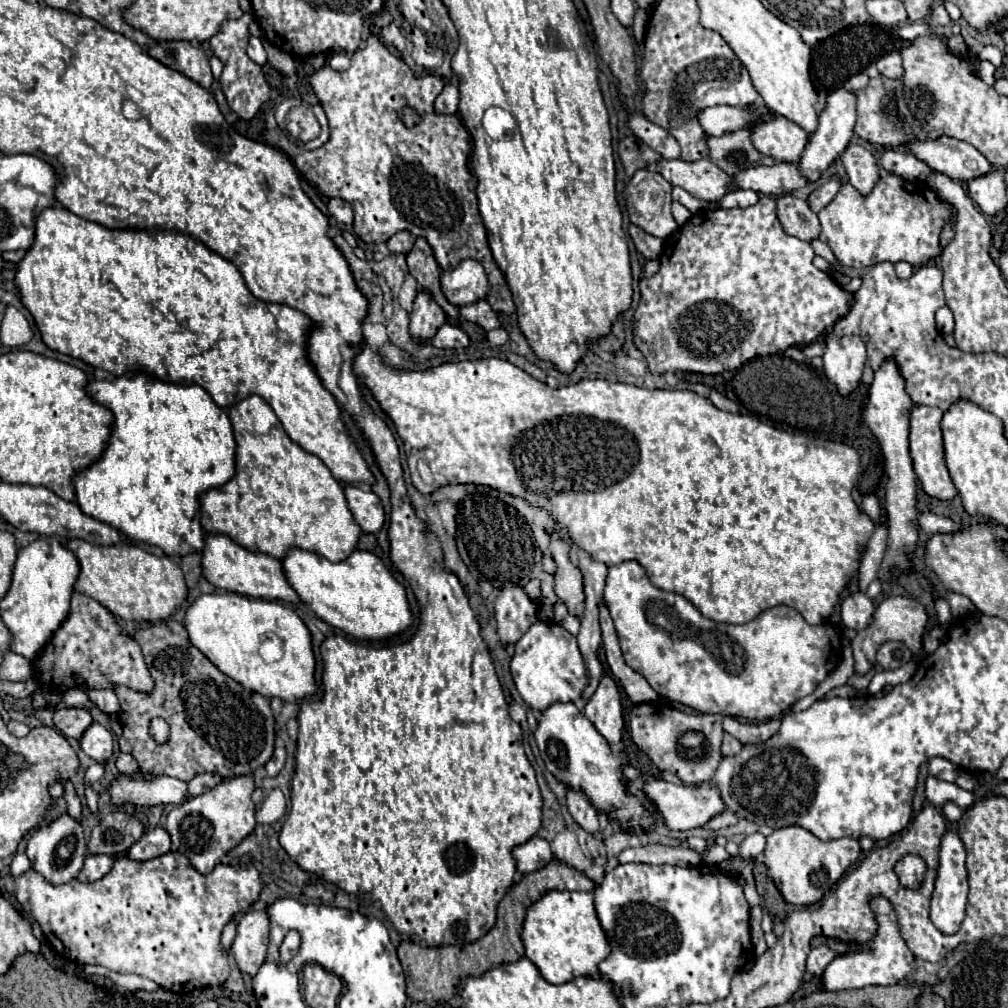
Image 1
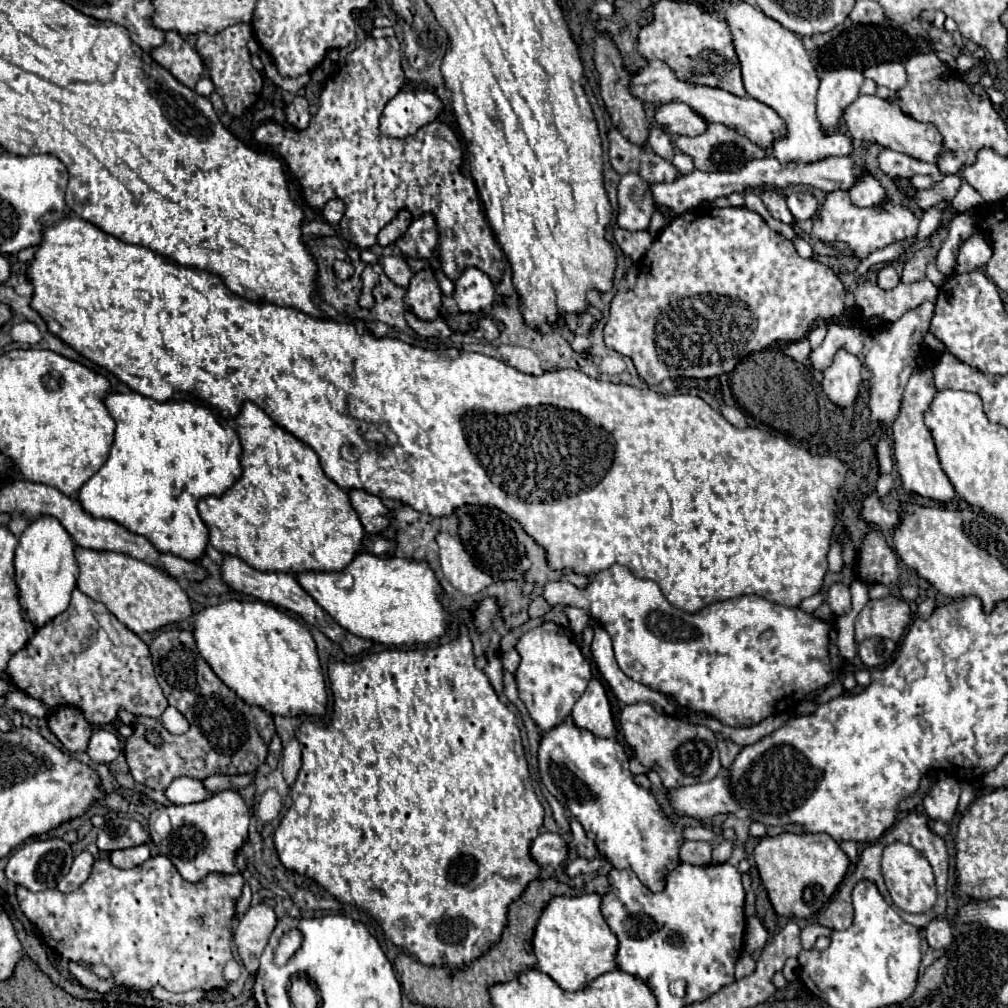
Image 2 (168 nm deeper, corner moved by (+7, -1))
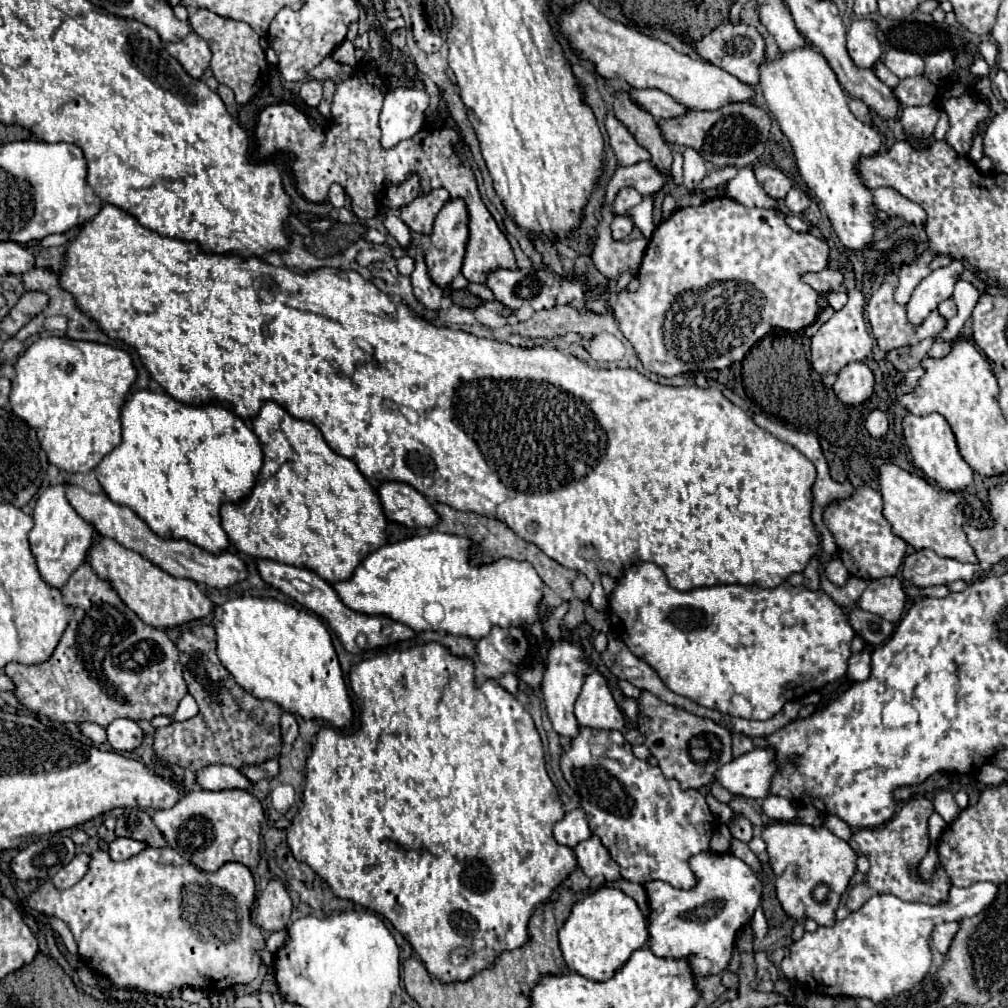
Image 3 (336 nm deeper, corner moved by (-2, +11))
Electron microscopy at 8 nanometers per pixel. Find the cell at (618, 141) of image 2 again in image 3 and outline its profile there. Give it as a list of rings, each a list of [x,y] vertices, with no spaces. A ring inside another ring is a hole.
[[[612,114],[606,116],[604,126],[608,132],[608,144],[614,150],[614,156],[620,166],[630,166],[638,160],[650,158],[650,154],[634,140],[634,136],[630,136],[630,132],[626,132],[626,128],[622,128],[622,124]]]

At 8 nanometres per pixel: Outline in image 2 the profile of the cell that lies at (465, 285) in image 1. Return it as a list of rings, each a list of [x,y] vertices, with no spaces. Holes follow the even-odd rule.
[[[465,268],[463,274],[453,282],[453,298],[461,312],[481,312],[493,302],[501,302],[493,282],[477,268]]]

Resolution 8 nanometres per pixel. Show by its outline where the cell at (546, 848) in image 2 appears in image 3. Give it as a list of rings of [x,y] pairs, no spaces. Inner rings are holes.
[[[576,808],[572,812],[568,812],[564,816],[564,820],[560,820],[554,826],[554,838],[558,844],[564,844],[568,848],[576,848],[578,842],[588,840],[592,836],[590,828],[588,828],[588,818],[586,812],[582,808]]]

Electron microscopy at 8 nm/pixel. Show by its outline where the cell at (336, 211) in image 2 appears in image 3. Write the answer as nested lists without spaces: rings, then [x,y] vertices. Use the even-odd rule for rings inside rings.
[[[332,184],[332,186],[330,186],[330,196],[328,196],[328,200],[330,200],[332,206],[336,206],[336,208],[344,206],[344,200],[346,200],[344,188],[342,188],[340,184]]]

